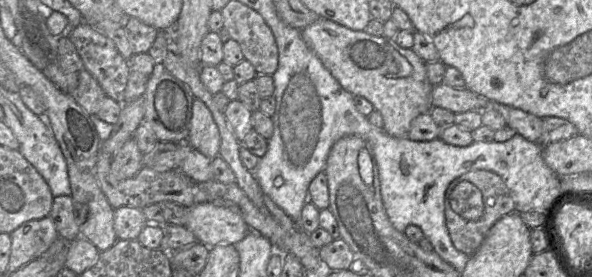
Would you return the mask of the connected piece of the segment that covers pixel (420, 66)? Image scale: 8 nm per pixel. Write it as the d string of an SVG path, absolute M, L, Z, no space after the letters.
M322 17L303 28L301 36L346 91L366 98L381 113L383 130L390 136L407 137L411 122L433 107L433 85L427 76L426 63L412 48L400 47L393 38L352 30Z

